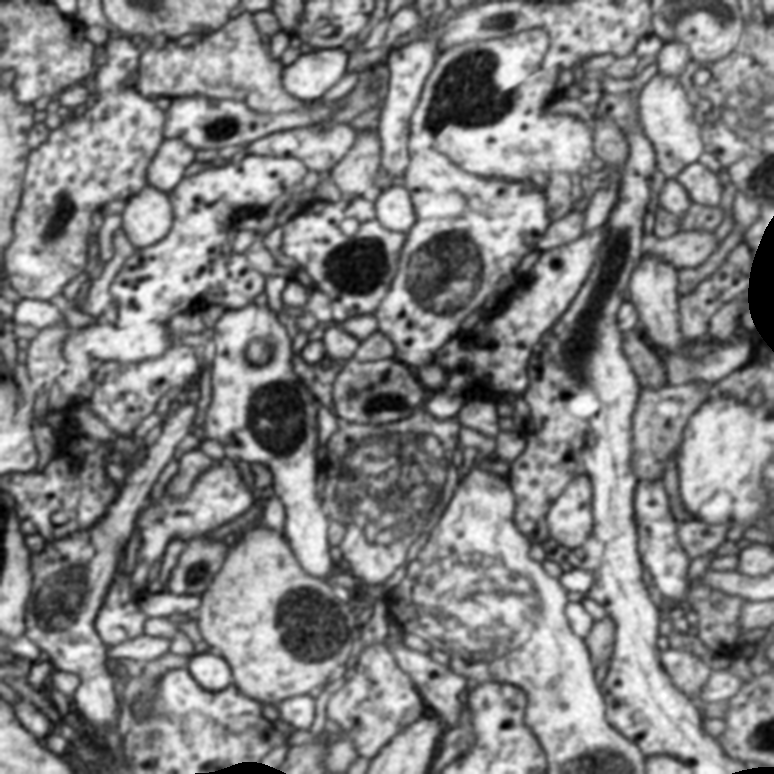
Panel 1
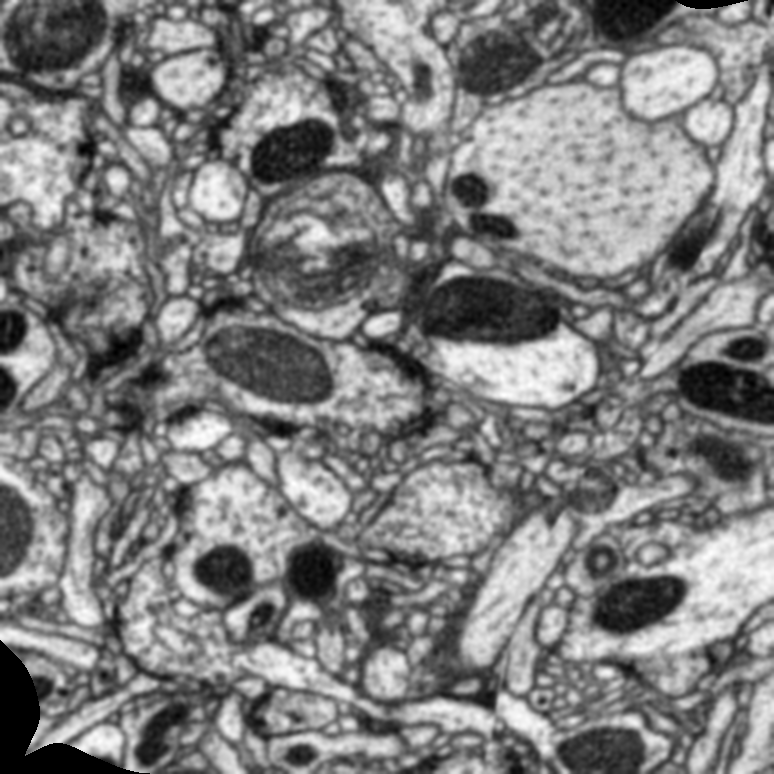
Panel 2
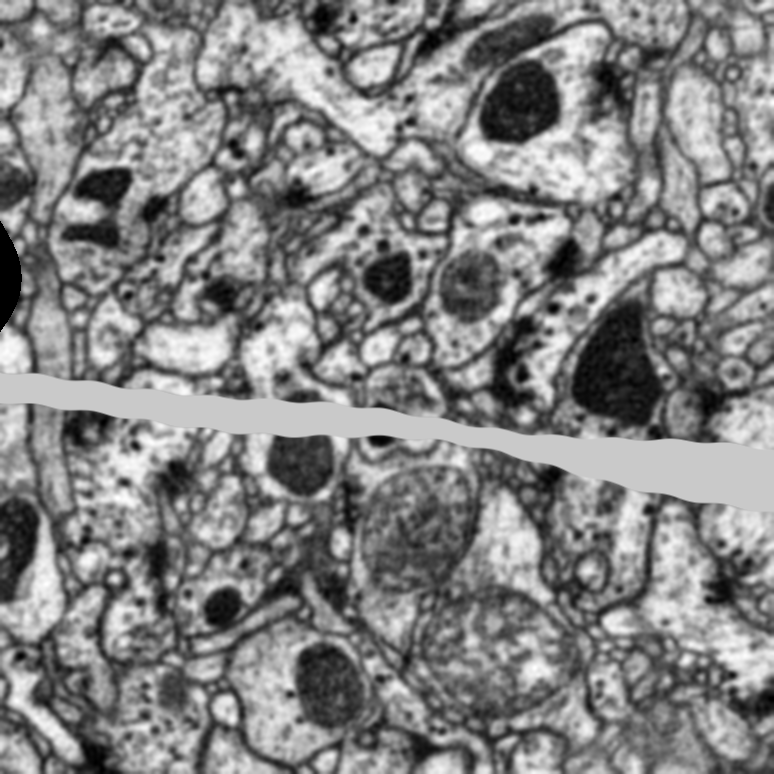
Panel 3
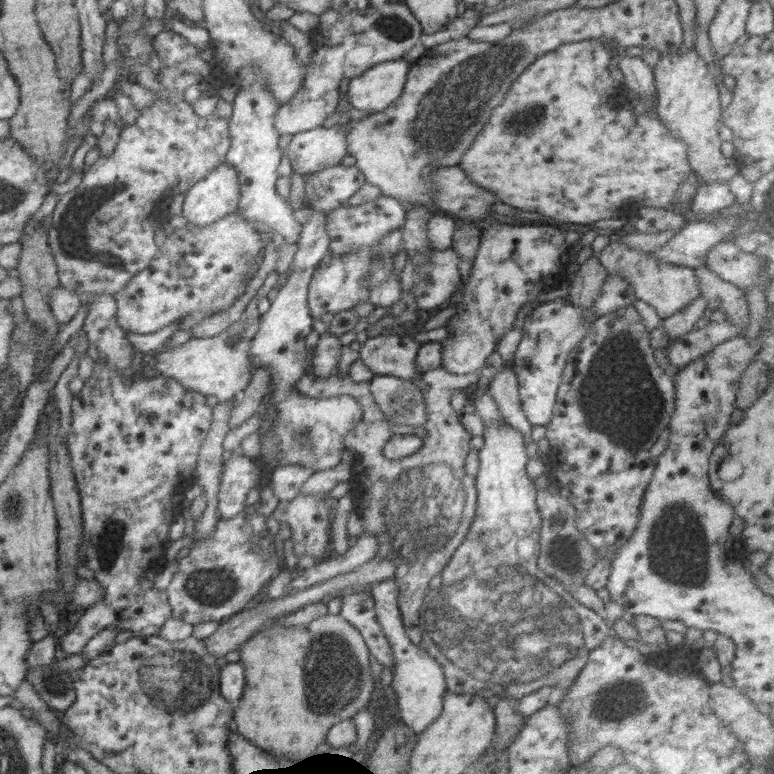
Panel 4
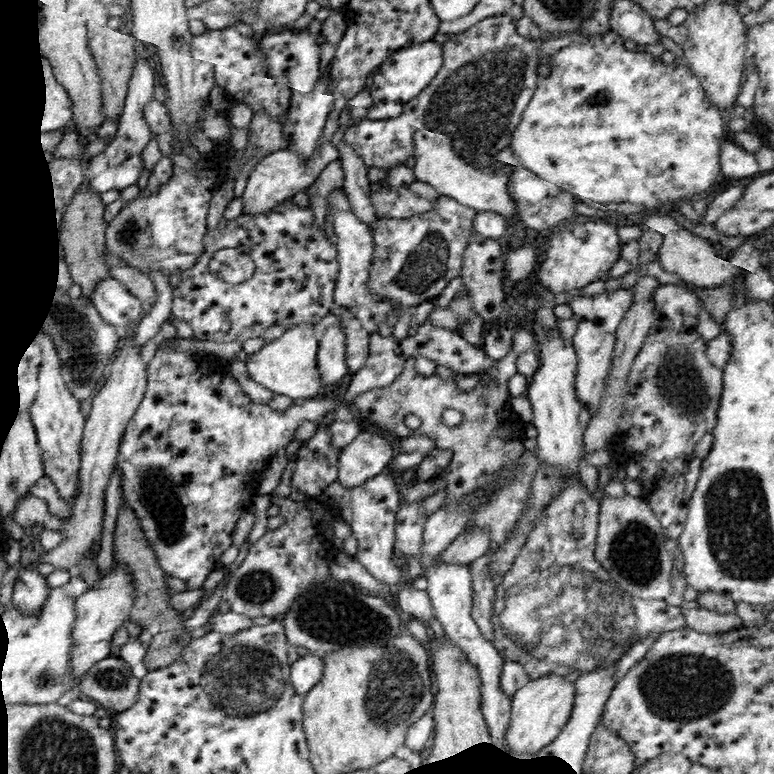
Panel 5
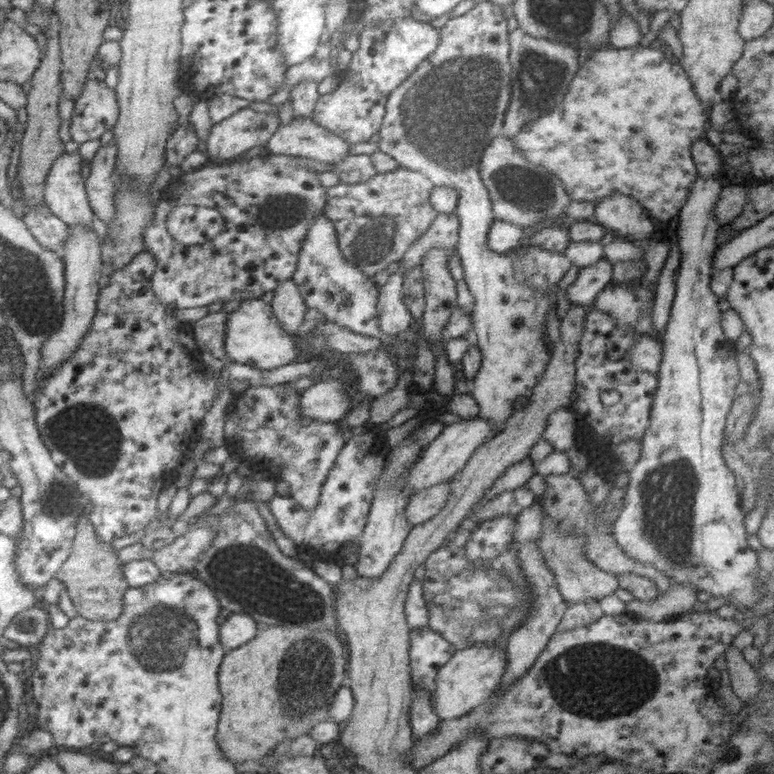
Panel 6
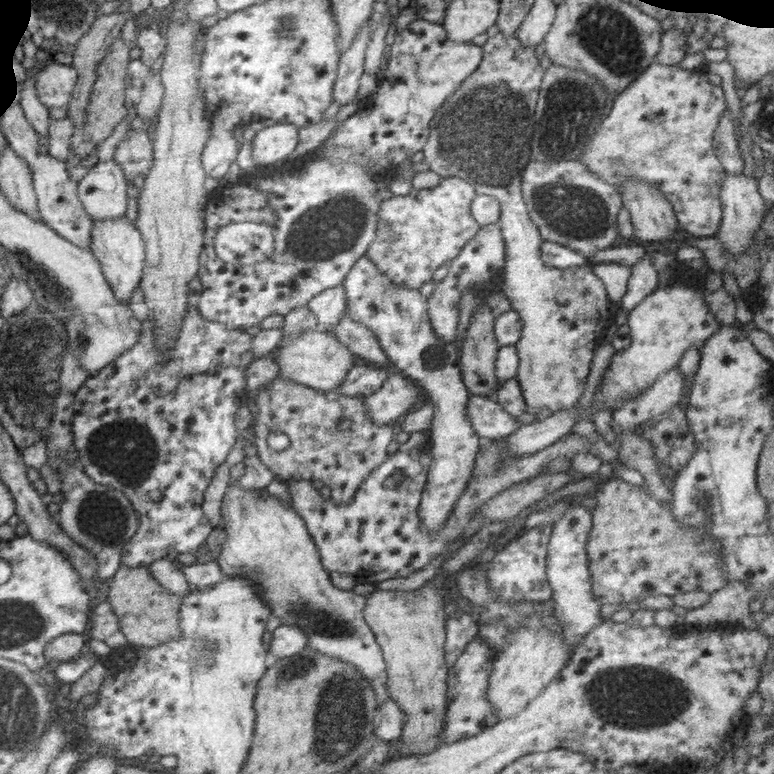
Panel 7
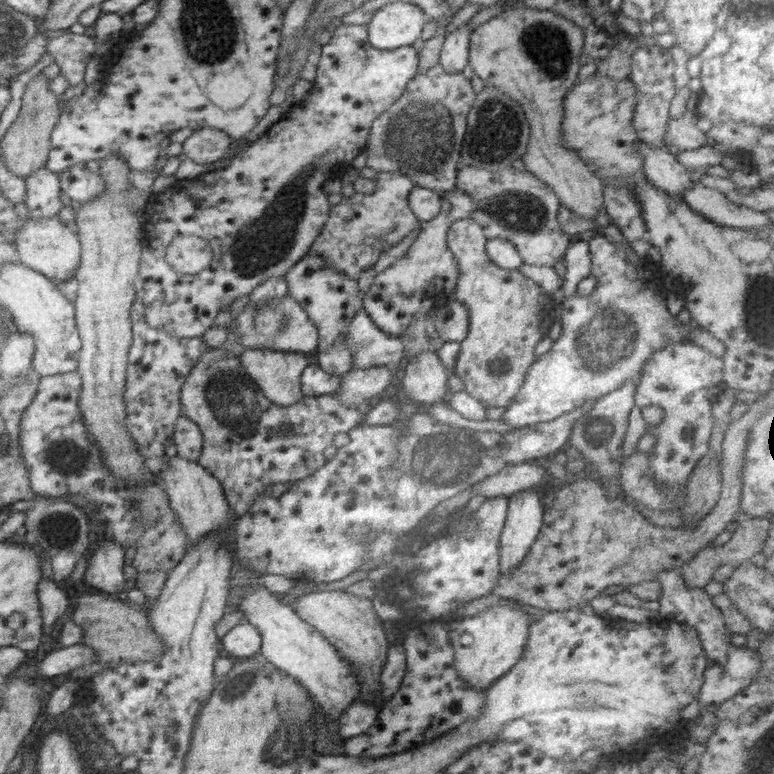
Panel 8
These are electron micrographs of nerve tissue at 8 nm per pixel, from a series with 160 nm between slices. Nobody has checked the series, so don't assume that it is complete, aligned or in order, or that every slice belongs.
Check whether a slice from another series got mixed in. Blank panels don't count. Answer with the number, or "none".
2

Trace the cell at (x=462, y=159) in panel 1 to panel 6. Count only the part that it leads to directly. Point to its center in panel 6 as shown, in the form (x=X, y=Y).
(x=629, y=124)

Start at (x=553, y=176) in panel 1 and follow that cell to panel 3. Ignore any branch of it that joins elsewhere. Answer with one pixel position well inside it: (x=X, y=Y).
(x=588, y=233)

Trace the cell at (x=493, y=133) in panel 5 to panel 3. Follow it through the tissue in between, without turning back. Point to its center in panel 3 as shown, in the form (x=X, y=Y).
(x=240, y=52)

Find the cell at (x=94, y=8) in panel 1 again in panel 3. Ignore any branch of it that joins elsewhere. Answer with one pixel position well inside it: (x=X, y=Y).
(x=155, y=147)

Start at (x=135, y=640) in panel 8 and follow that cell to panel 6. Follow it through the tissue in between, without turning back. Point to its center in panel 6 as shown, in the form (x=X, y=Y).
(x=93, y=575)

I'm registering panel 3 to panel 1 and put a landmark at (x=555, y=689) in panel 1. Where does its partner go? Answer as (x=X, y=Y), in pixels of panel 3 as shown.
(x=572, y=740)

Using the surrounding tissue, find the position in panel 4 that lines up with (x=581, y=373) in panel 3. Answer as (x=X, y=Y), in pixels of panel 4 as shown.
(x=579, y=387)

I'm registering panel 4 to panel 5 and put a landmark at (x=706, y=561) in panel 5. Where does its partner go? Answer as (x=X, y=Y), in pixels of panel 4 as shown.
(x=643, y=573)

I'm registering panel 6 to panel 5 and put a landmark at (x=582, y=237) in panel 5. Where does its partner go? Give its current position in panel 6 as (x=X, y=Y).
(x=536, y=223)

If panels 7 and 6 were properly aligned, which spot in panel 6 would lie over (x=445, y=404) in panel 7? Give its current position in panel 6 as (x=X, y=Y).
(x=407, y=387)

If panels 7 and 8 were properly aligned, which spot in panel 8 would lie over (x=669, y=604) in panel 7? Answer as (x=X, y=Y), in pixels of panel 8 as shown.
(x=617, y=600)

